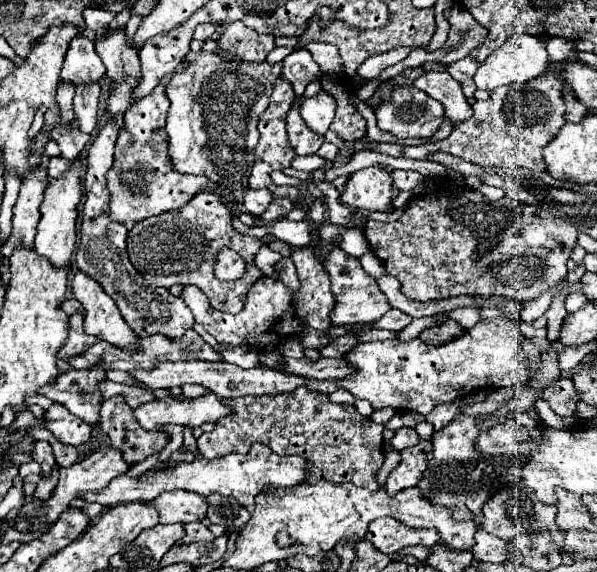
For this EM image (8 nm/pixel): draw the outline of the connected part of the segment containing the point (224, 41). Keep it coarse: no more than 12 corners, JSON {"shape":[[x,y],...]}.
{"shape":[[241,21],[225,27],[219,47],[243,61],[261,63],[273,35]]}

